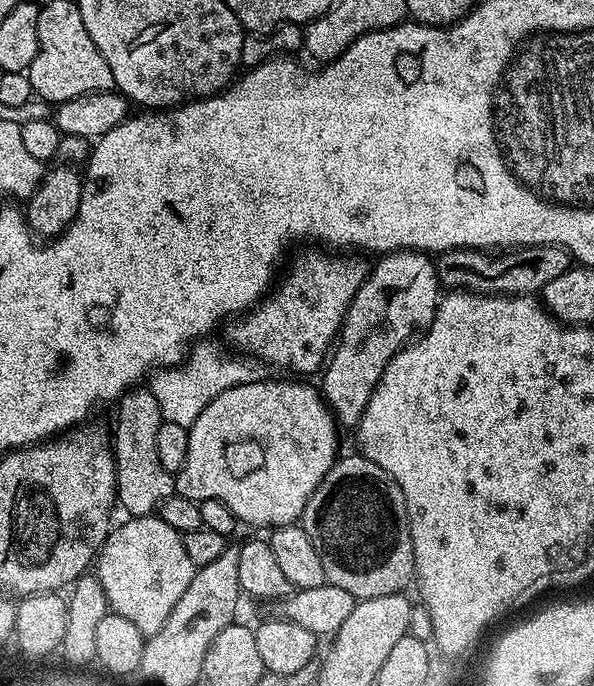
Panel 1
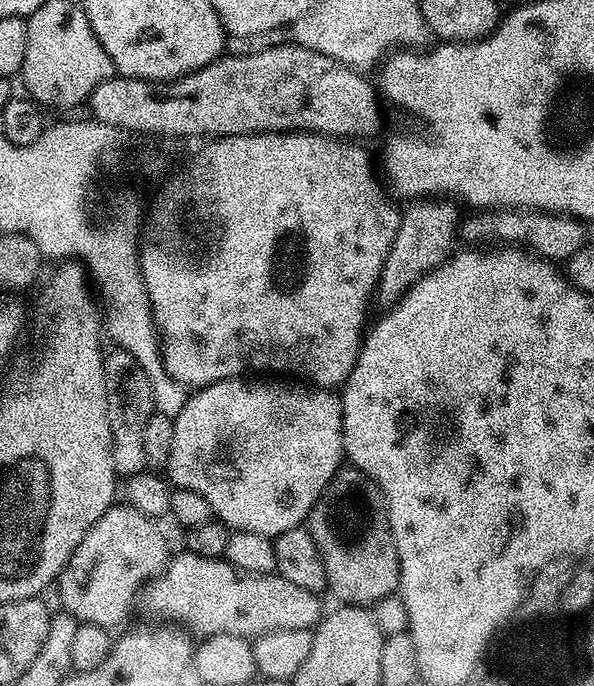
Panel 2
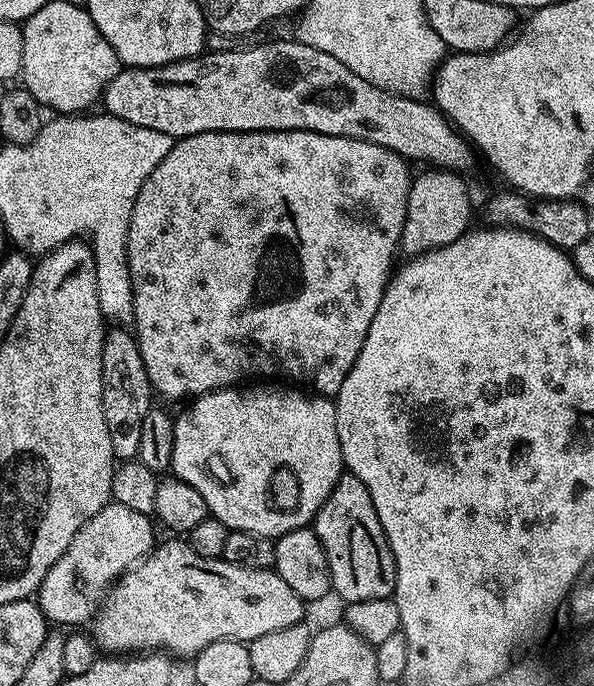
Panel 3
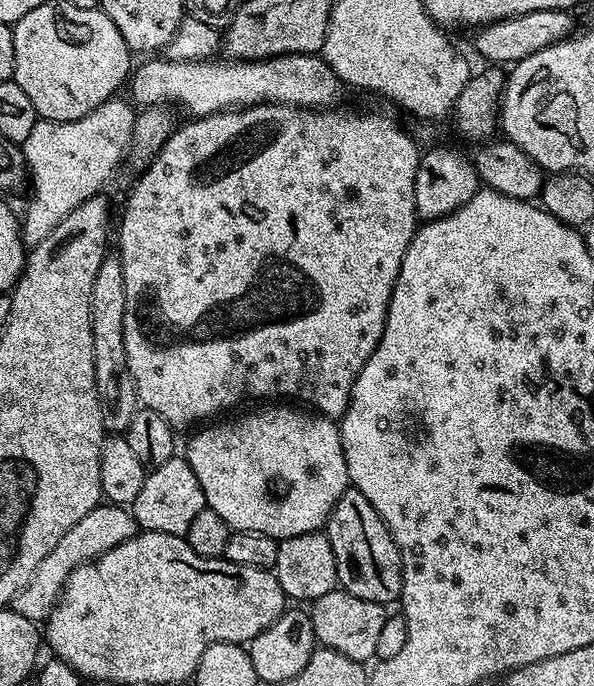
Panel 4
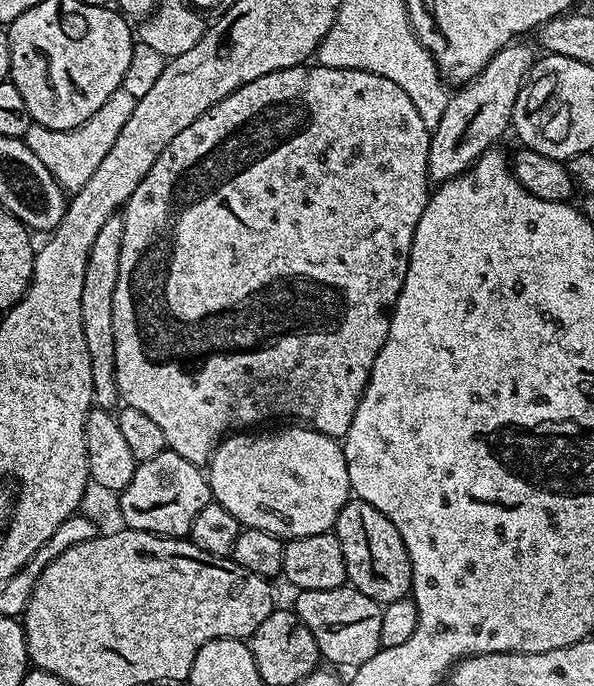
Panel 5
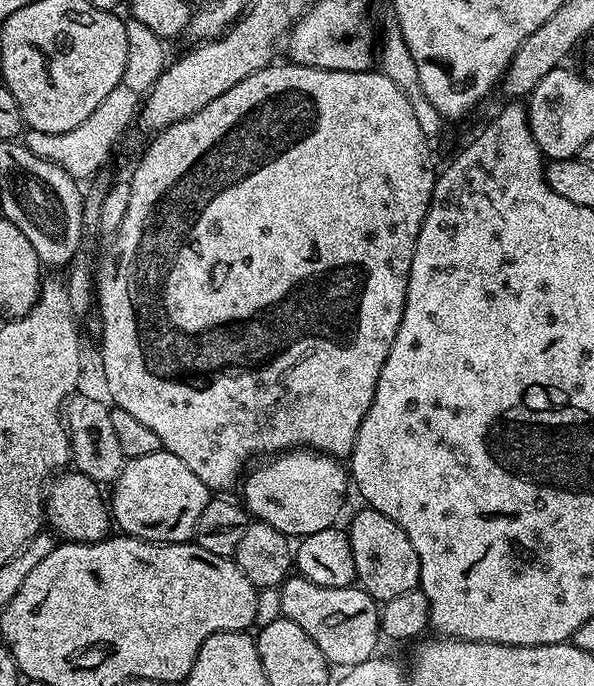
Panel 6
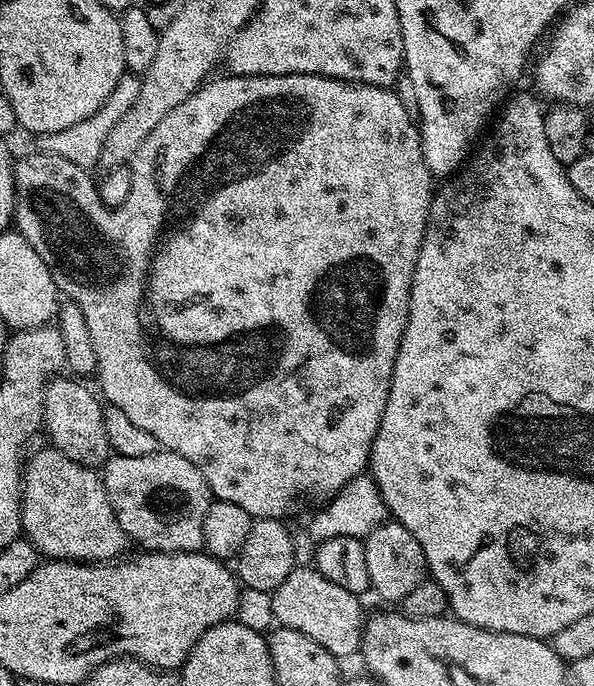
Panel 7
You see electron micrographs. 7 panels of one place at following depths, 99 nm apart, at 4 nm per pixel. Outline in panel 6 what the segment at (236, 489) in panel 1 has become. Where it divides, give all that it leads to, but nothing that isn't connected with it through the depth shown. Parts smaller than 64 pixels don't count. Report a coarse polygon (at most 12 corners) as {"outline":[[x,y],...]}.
{"outline":[[289,450],[242,480],[249,517],[289,538],[339,521],[337,457]]}

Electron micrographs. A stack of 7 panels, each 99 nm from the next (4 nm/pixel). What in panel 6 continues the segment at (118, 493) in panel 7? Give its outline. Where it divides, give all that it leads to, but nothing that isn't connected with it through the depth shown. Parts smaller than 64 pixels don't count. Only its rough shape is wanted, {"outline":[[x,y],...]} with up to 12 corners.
{"outline":[[163,450],[111,485],[121,533],[187,544],[210,490]]}

